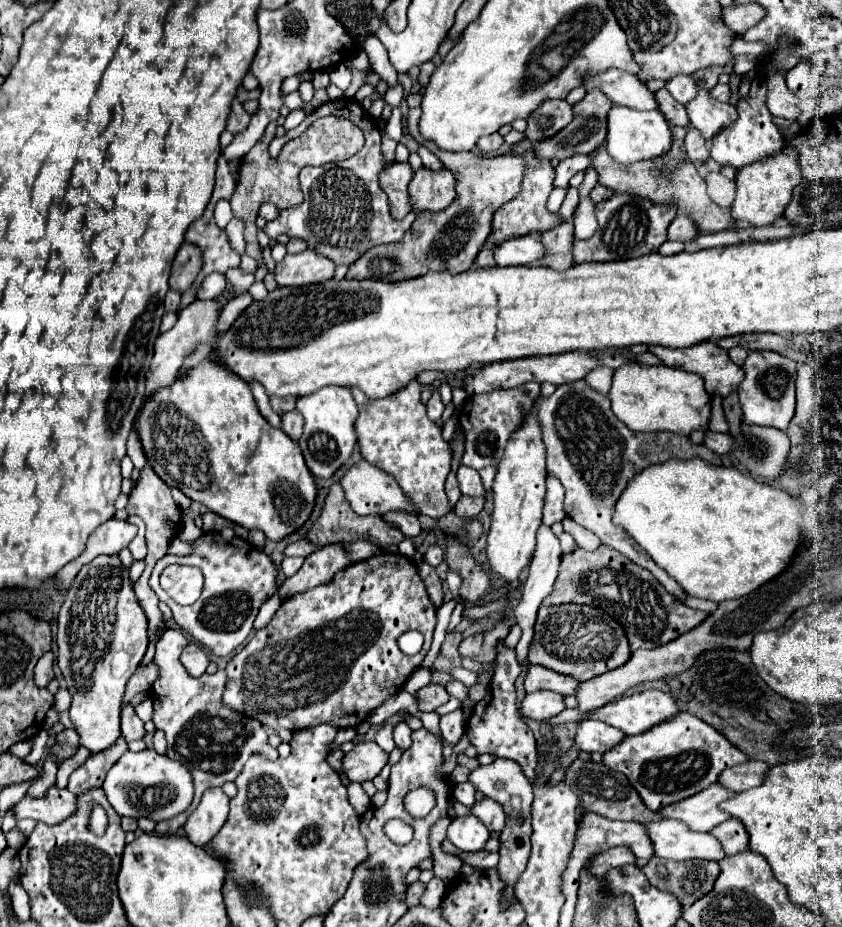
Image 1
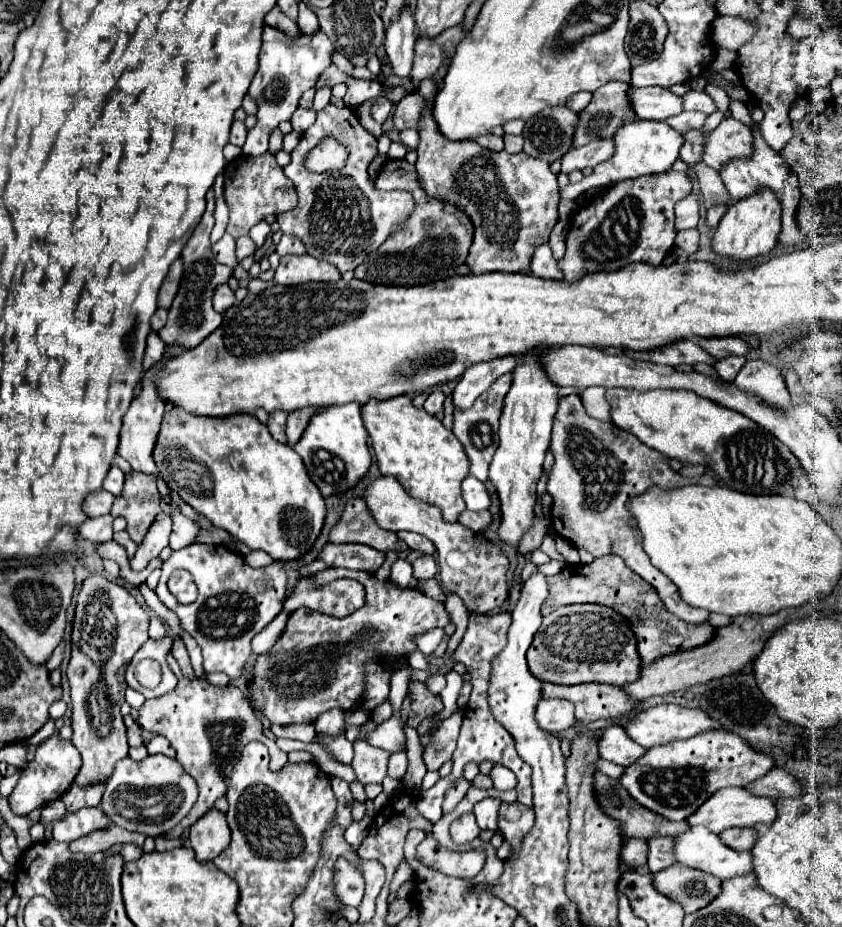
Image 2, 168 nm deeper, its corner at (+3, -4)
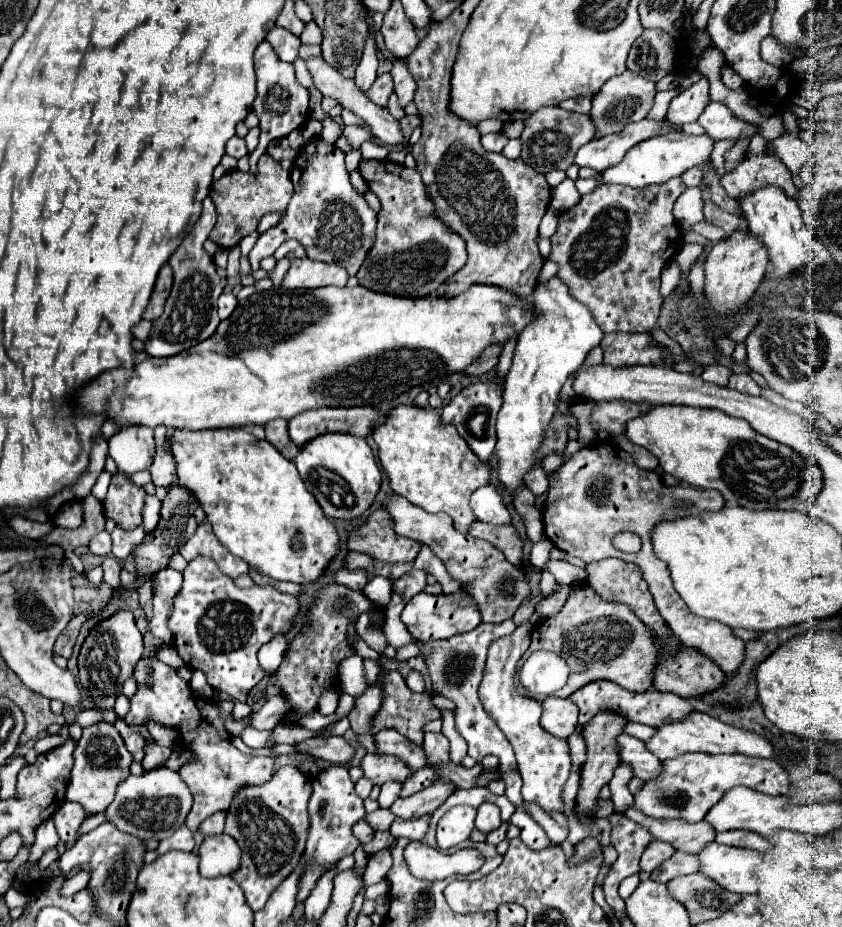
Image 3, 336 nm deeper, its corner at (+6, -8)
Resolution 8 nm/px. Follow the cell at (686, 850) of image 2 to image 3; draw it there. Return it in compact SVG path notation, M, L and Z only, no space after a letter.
M707 844L699 854L701 872L735 894L757 894L753 870L763 862L763 856L749 848L733 848L723 844Z

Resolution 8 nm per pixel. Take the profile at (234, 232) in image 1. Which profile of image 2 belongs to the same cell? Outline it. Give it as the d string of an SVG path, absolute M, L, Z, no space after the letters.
M224 234L214 246L212 246L214 254L216 254L216 260L220 264L226 264L226 266L236 266L238 260L236 260L236 238L230 236L230 234Z

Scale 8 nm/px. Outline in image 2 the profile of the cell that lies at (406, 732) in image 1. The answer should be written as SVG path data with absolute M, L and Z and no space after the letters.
M406 748L392 752L392 754L390 754L390 760L388 760L388 774L390 774L392 778L402 778L402 776L406 774L406 768L408 768Z

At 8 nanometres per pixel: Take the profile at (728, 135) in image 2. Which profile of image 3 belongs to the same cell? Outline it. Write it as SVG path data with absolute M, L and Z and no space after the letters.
M747 154L747 158L729 174L723 174L721 186L727 196L741 200L743 196L761 190L765 186L777 186L785 196L797 200L797 188L793 186L791 172L777 156L757 156Z

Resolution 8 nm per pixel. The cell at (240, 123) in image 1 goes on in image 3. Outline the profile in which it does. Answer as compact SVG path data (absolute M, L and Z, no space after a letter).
M233 136L229 142L227 142L227 146L225 146L225 154L229 154L229 156L233 156L233 158L243 158L243 156L247 156L247 148L245 148L245 140L243 138L239 138L239 136Z

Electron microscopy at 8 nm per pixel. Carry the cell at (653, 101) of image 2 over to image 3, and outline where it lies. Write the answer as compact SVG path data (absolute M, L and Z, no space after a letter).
M703 76L697 84L693 84L691 88L683 90L681 94L677 94L669 106L667 112L667 120L671 124L687 124L687 122L697 122L697 118L701 116L701 112L705 110L705 106L711 102L709 98L709 80Z

